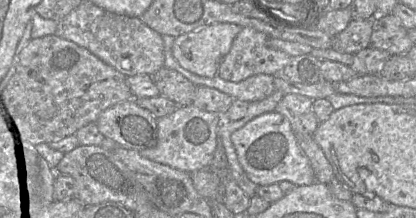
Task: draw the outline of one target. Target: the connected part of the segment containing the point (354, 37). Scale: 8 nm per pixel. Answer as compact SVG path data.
M351 20L348 26L332 38L331 48L337 52L356 54L370 46L373 20Z

